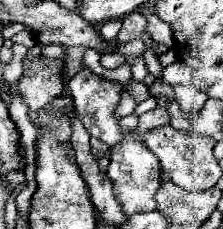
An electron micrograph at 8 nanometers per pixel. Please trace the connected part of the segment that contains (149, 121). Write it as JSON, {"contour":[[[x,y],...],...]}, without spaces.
{"contour":[[[155,107],[155,109],[151,109],[139,117],[139,131],[147,131],[147,129],[153,129],[159,125],[167,125],[169,119],[171,117],[167,113],[167,107]]]}

